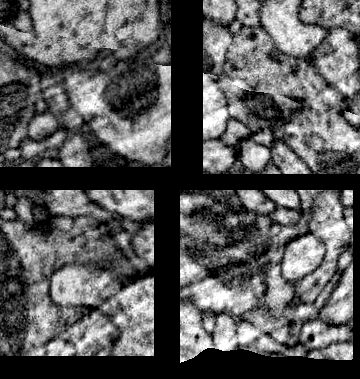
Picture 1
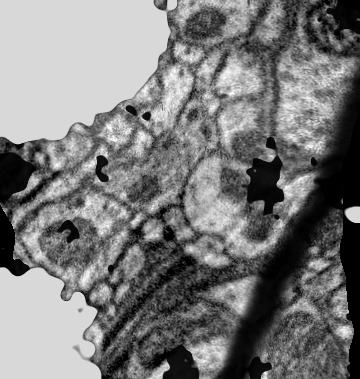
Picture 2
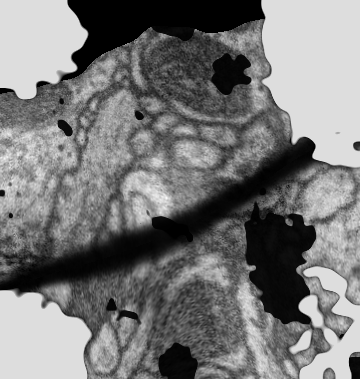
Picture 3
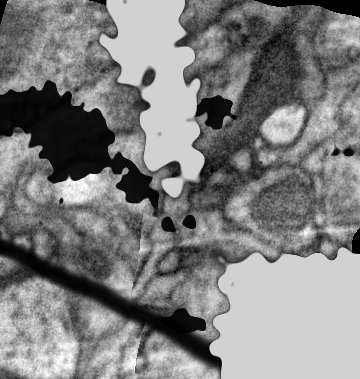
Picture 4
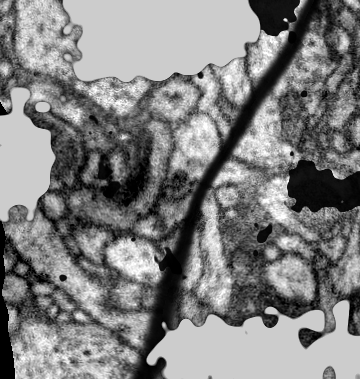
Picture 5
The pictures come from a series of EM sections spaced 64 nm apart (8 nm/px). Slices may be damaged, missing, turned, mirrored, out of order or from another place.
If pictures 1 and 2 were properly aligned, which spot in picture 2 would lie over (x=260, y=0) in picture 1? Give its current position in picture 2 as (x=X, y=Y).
(x=191, y=69)

